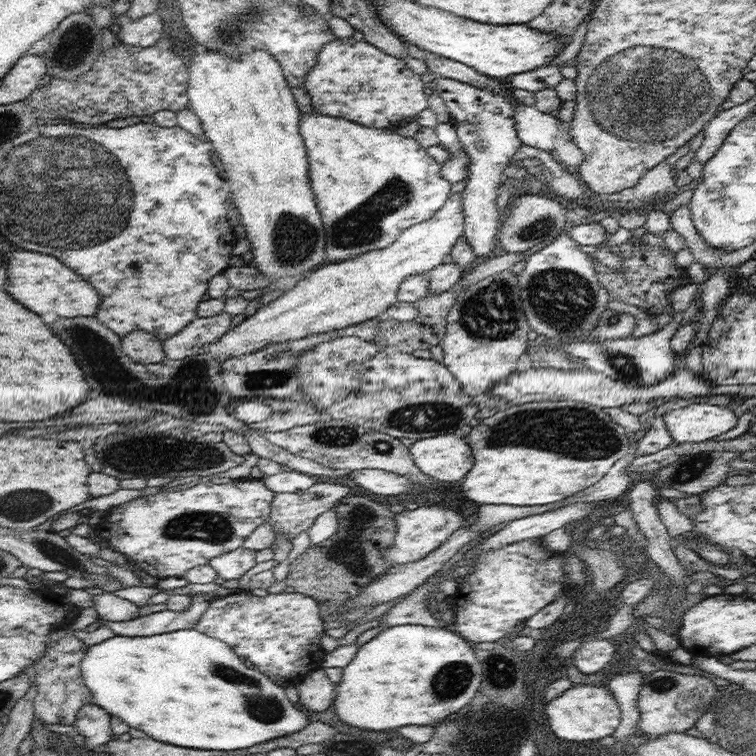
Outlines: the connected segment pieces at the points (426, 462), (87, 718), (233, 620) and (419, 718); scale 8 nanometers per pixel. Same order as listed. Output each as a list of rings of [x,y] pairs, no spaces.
[[[454,434],[422,438],[409,446],[416,466],[439,482],[458,482],[472,468],[467,440]]]
[[[92,702],[78,711],[73,726],[75,733],[84,736],[86,748],[99,750],[104,749],[113,734],[110,722],[108,713]]]
[[[292,589],[274,594],[270,608],[266,608],[266,597],[255,596],[250,590],[237,590],[226,596],[218,596],[209,603],[208,610],[200,617],[195,629],[232,647],[236,654],[250,660],[264,674],[286,678],[289,682],[302,680],[310,671],[320,668],[323,661],[324,651],[320,642],[326,628],[319,615],[318,603],[311,596]]]
[[[396,625],[382,630],[358,649],[348,666],[343,668],[332,706],[336,708],[336,714],[342,722],[364,730],[384,731],[409,724],[426,726],[457,714],[480,691],[481,682],[482,669],[474,647],[454,630],[446,626]]]

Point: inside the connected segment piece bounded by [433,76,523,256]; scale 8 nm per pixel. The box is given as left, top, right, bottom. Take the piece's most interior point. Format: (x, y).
(485, 122)

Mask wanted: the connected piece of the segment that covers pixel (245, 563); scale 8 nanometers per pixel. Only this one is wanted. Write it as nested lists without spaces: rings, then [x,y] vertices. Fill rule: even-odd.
[[[238,547],[232,552],[221,554],[209,562],[209,565],[223,579],[239,579],[256,564],[255,550],[244,547]]]

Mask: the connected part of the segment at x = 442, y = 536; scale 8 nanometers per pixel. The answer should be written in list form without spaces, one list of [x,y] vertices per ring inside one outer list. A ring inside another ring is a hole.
[[[422,506],[416,510],[398,510],[395,512],[396,534],[394,542],[385,550],[383,557],[391,564],[406,564],[407,562],[416,562],[431,552],[434,552],[439,546],[448,540],[448,537],[463,527],[464,518],[450,508],[444,506]]]

